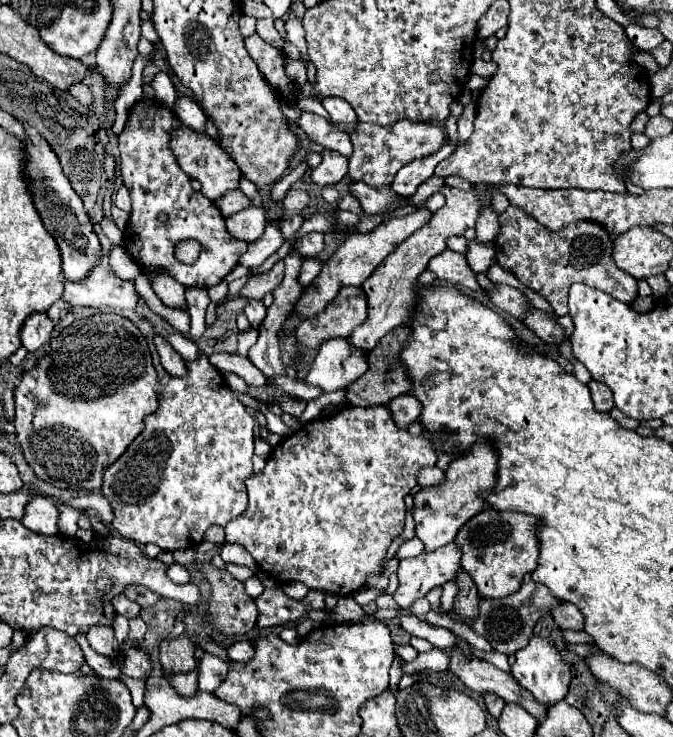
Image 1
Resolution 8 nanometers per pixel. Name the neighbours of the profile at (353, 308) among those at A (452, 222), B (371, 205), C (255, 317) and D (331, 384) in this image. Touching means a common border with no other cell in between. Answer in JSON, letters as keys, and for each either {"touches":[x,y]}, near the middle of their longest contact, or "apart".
{"A":{"touches":[366,312]},"B":"apart","C":"apart","D":{"touches":[331,339]}}

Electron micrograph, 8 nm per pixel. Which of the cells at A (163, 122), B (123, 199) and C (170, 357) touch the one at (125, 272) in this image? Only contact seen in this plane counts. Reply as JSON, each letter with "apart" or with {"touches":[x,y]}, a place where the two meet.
{"A":{"touches":[133,259]},"B":"apart","C":"apart"}

